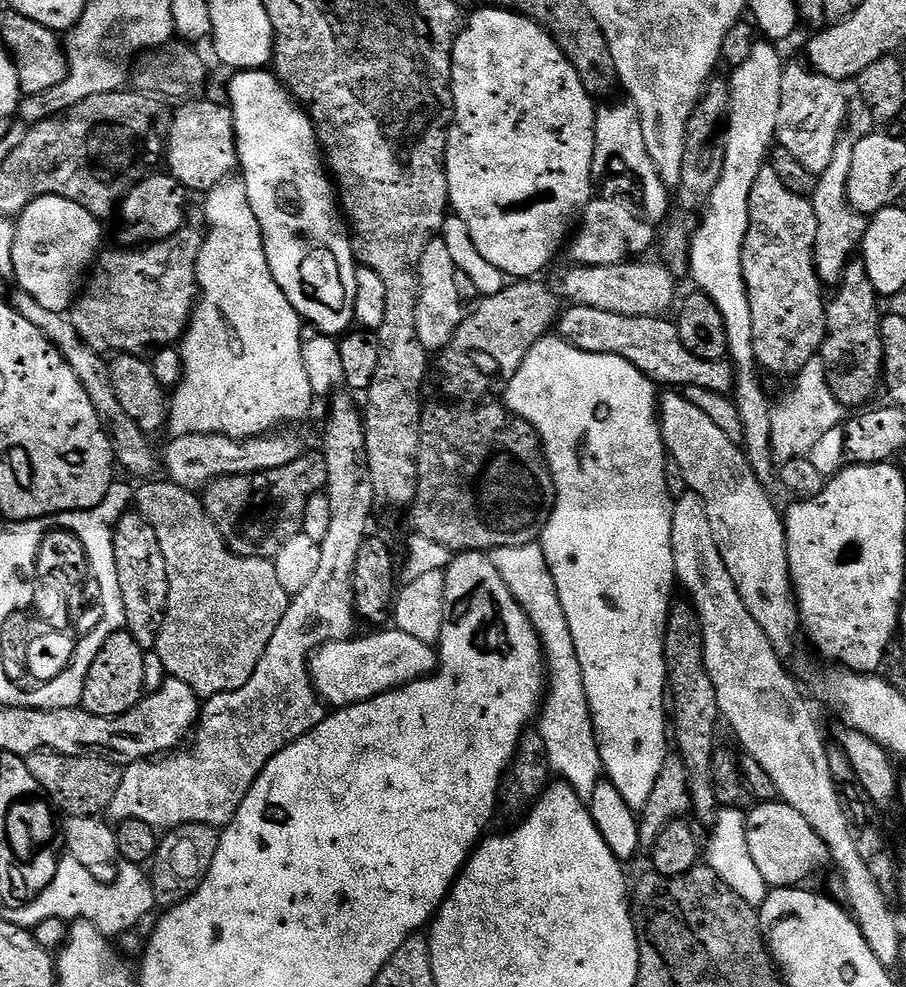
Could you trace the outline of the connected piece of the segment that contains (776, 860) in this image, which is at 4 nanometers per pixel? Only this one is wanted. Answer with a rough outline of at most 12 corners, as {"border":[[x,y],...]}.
{"border":[[783,802],[747,813],[746,842],[775,888],[803,885],[826,842]]}

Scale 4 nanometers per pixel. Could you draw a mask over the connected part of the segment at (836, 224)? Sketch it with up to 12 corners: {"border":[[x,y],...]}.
{"border":[[842,138],[810,197],[818,218],[812,260],[839,284],[869,217],[848,201],[854,143]]}

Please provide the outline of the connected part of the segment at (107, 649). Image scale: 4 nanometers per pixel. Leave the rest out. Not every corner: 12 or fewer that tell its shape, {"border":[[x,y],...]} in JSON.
{"border":[[110,634],[86,676],[84,711],[126,714],[146,695],[145,649]]}

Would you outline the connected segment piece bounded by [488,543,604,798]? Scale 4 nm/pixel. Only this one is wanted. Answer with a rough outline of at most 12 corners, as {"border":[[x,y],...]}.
{"border":[[539,543],[489,560],[546,661],[538,731],[582,798],[602,781],[574,634]]}

